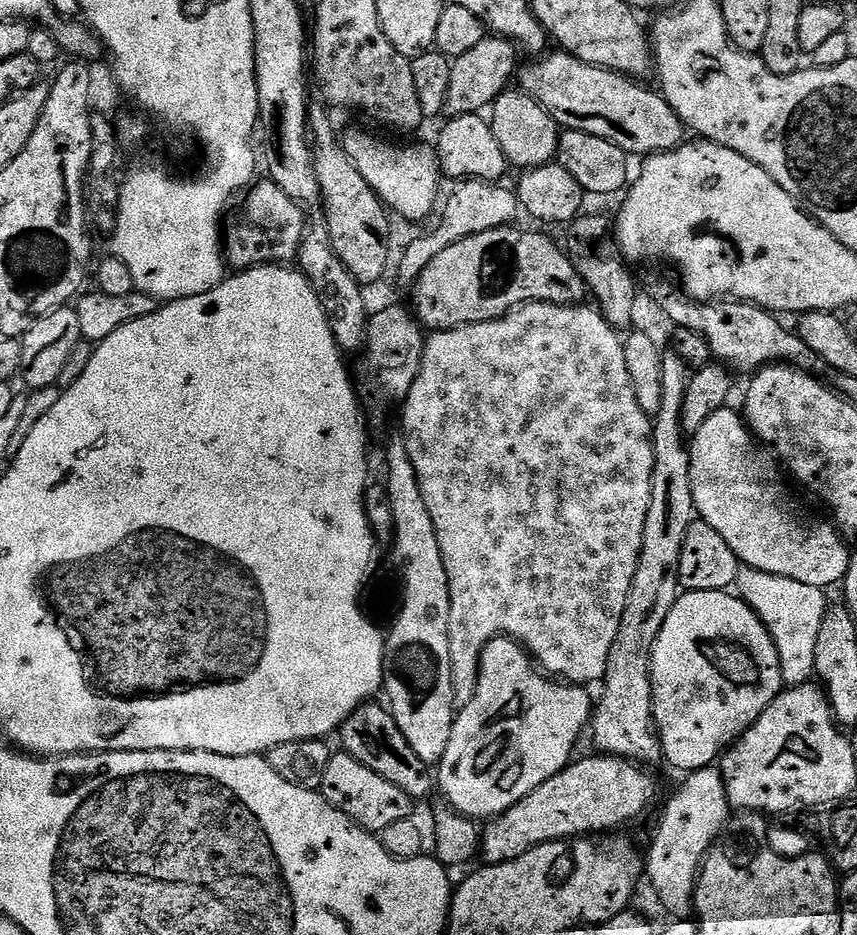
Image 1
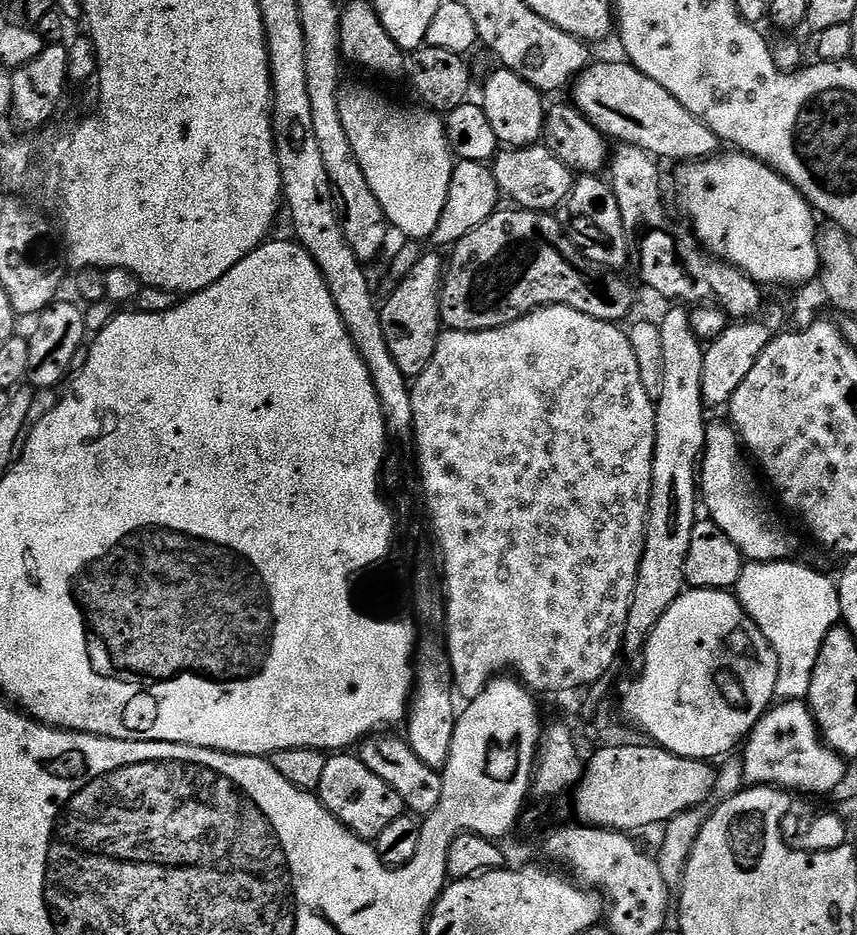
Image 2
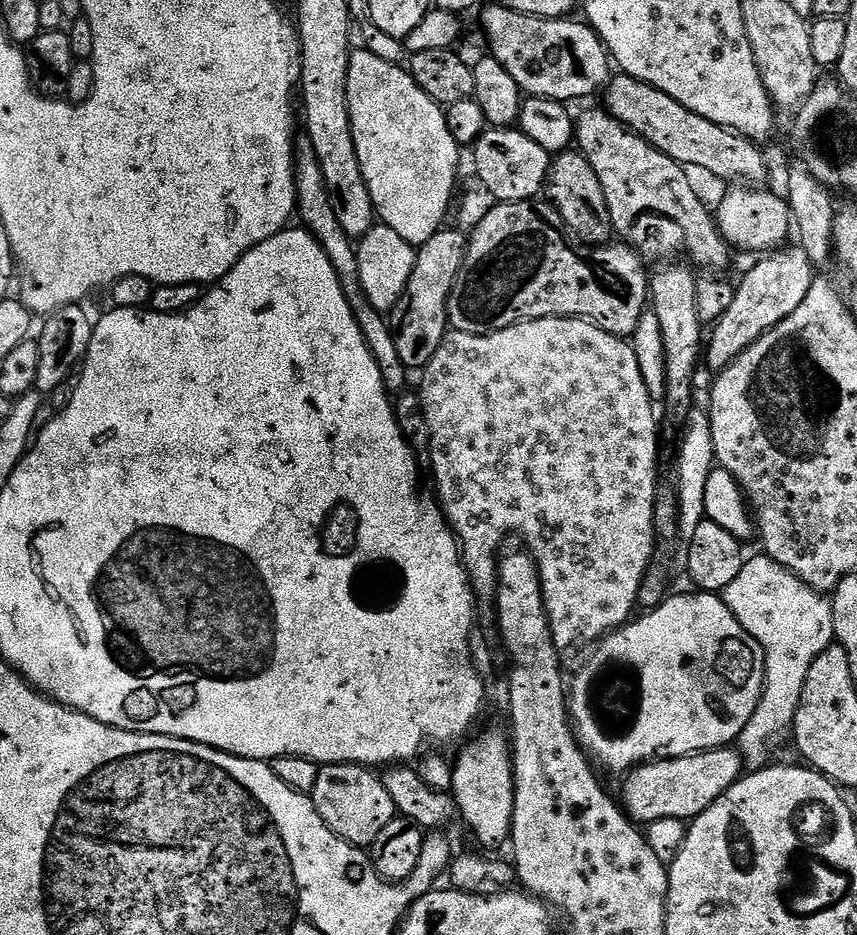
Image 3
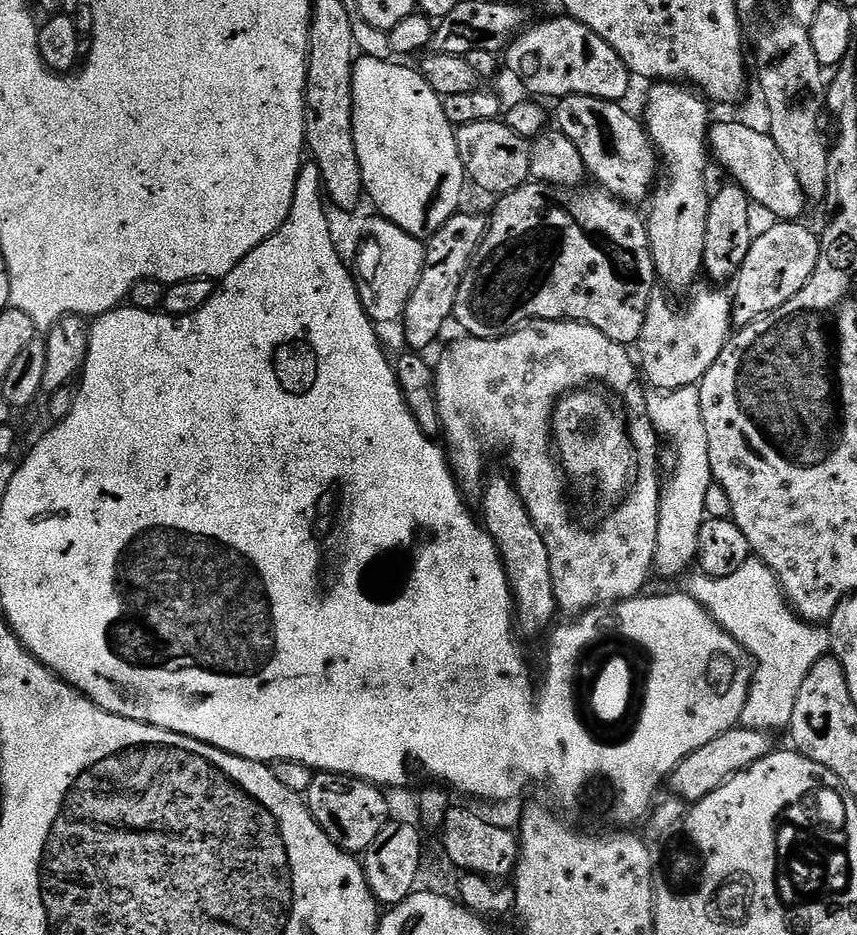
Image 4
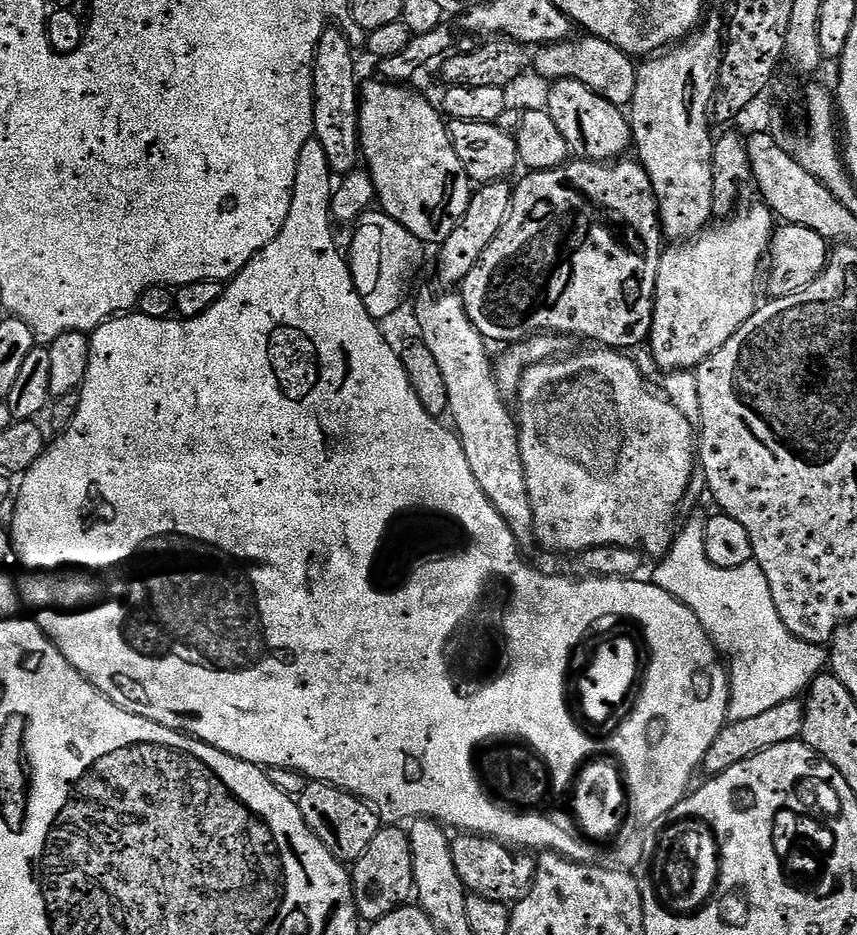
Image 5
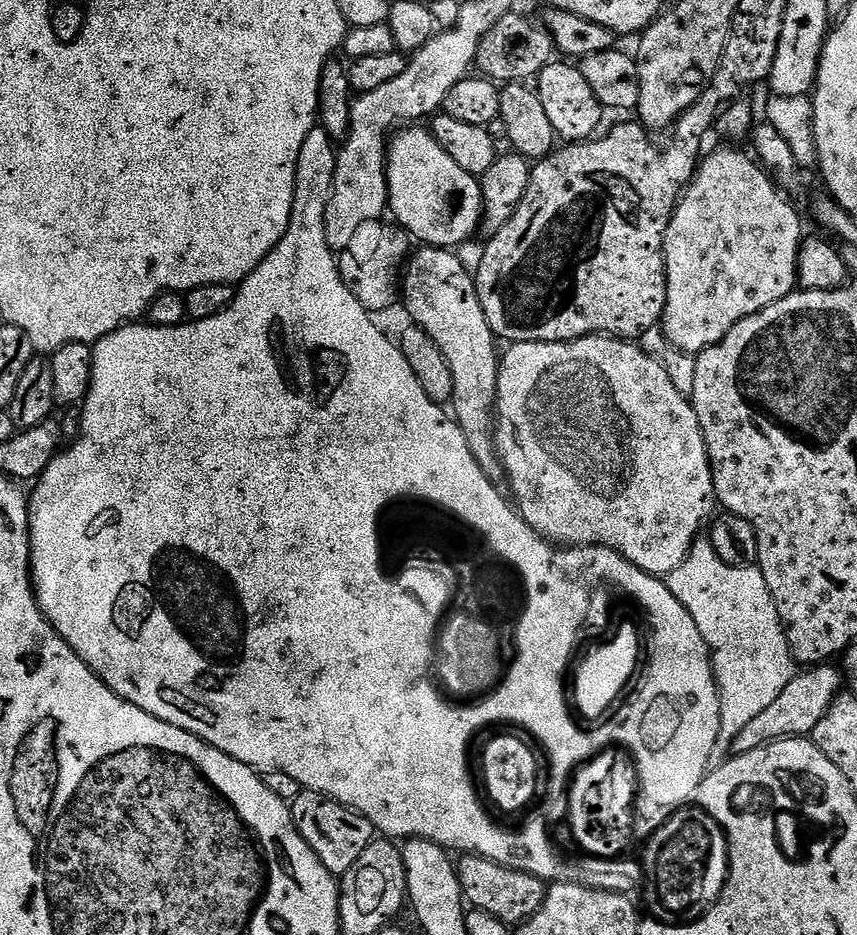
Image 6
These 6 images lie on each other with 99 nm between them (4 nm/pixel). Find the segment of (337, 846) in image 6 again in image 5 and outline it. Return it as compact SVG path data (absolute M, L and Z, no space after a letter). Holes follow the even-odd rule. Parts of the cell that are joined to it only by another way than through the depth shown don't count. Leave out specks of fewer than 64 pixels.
M309 782L298 798L300 813L310 830L336 855L341 862L355 862L366 854L366 846L374 842L374 834L382 827L381 813L366 800L352 792L335 788L333 784Z

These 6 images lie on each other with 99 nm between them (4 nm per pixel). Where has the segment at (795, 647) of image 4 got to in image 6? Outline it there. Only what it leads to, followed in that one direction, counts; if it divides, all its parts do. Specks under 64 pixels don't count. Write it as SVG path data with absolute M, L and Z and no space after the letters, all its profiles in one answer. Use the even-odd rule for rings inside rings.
M698 538L687 558L666 578L670 594L690 610L694 626L712 651L712 669L720 695L720 729L712 760L729 759L732 743L746 730L757 714L762 714L797 675L792 647L784 633L774 598L759 567L726 566L714 550L711 539Z

